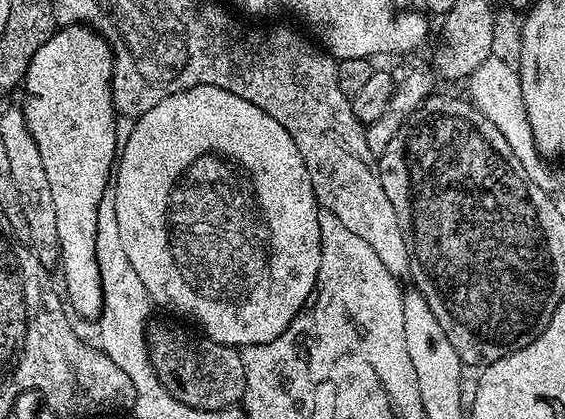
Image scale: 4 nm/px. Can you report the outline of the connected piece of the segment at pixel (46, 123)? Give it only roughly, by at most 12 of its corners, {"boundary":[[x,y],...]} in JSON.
{"boundary":[[66,25],[21,104],[52,188],[64,299],[102,314],[96,213],[120,132],[114,54]]}

